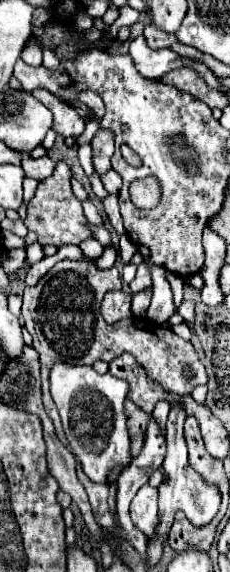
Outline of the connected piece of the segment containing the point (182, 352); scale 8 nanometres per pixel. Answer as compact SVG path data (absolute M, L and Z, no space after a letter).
M59 261L35 287L25 287L23 293L23 319L25 319L25 327L29 329L31 337L33 337L33 349L39 353L41 357L41 381L43 381L43 405L47 415L51 417L57 437L69 445L65 441L63 429L61 429L61 421L59 421L59 413L55 409L55 403L49 395L49 371L53 367L53 363L57 361L67 361L67 363L81 363L81 365L91 365L97 359L101 361L111 361L115 357L119 357L121 353L131 353L139 365L145 367L147 375L155 381L159 381L167 391L179 393L179 395L191 395L191 391L199 385L207 385L207 371L203 367L203 363L197 357L195 347L189 341L179 339L171 329L167 327L159 327L155 323L149 321L139 321L139 319L121 319L117 323L107 323L101 315L101 301L105 297L105 293L109 291L119 291L123 287L121 275L117 271L117 267L111 269L99 269L95 267L95 263L79 263L79 261Z

